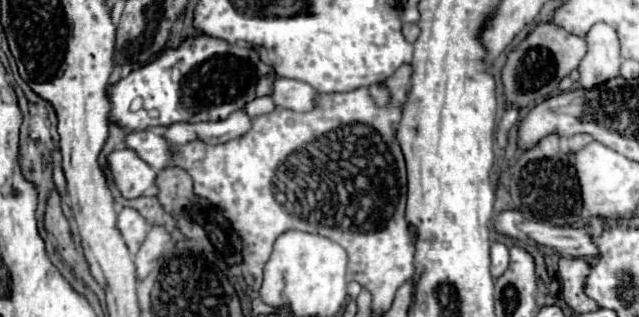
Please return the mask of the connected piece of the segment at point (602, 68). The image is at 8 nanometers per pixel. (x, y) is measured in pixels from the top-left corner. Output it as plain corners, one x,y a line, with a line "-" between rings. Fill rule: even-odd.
603,23
595,25
587,33
585,41
587,41
587,55
579,65
579,73
583,87
591,89
619,75
621,45
617,33

